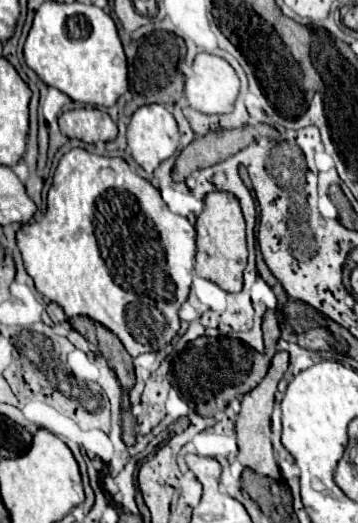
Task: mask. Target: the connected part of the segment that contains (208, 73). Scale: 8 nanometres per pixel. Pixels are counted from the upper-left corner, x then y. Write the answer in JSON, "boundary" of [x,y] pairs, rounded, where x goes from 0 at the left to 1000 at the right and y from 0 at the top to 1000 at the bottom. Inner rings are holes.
{"boundary":[[[556,101],[539,143],[517,151],[517,185],[556,216],[640,216],[668,174],[656,132],[617,109]]]}

